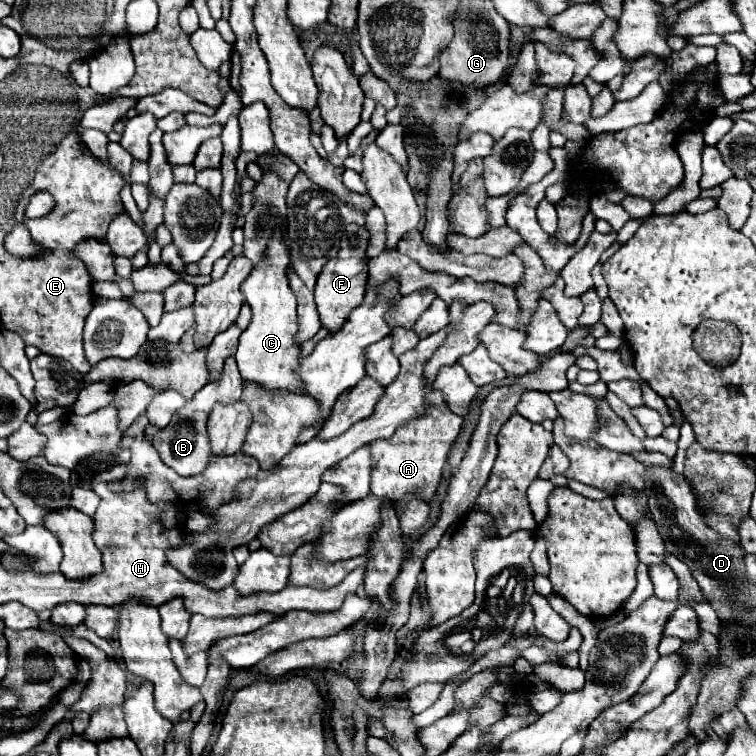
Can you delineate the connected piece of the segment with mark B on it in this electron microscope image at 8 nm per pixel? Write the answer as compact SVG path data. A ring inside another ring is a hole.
M230 357L226 359L224 363L224 369L222 369L222 377L216 379L216 383L208 383L204 385L172 419L170 427L164 427L160 429L154 439L152 439L152 445L156 447L156 451L160 453L160 459L172 467L178 475L182 477L190 477L190 475L200 475L208 465L210 465L210 459L214 457L212 455L212 449L210 449L210 441L208 441L208 433L206 433L206 421L208 421L208 415L214 407L216 401L222 401L222 403L232 403L232 401L238 401L240 399L240 393L242 393L242 379L238 375L238 369L236 369L236 361Z

